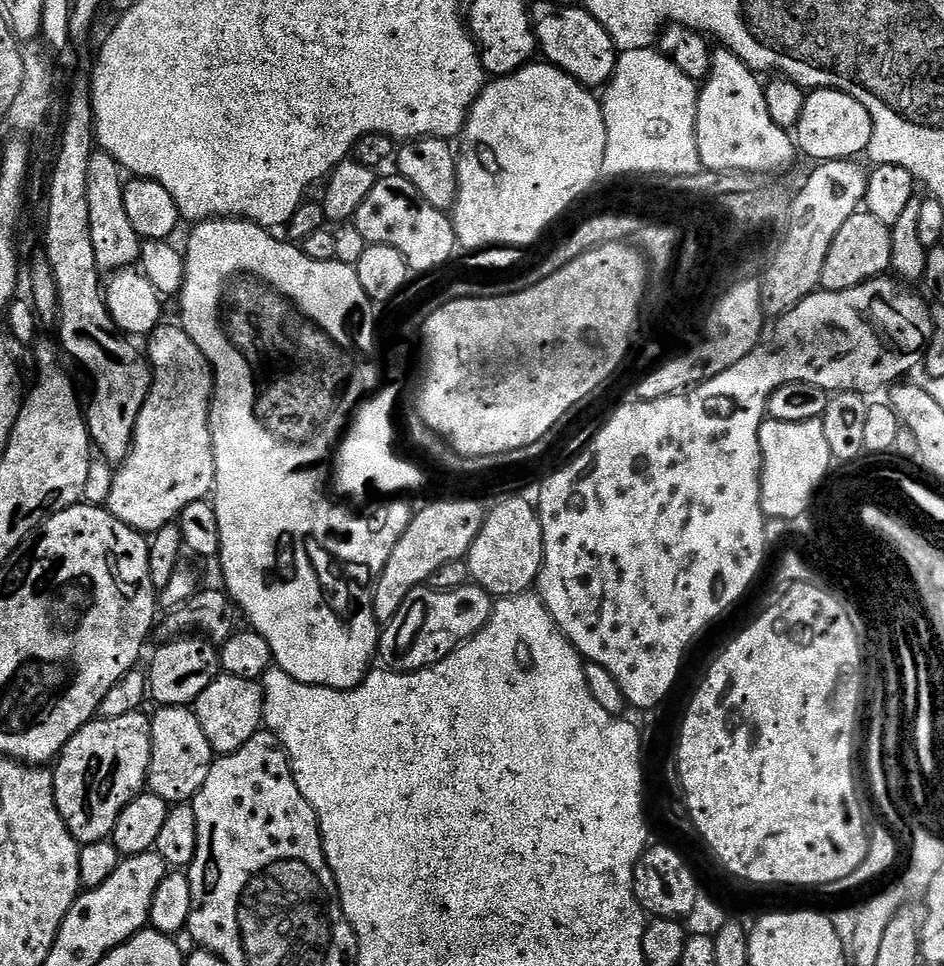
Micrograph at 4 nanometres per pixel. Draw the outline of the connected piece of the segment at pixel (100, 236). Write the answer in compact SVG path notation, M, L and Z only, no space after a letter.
M103 150L92 153L90 158L90 174L86 182L86 198L90 205L90 238L94 238L94 258L98 258L98 266L101 273L113 274L121 269L131 269L139 261L141 238L130 226L130 218L126 214L126 198L124 197L125 181L122 177L122 169L114 157Z

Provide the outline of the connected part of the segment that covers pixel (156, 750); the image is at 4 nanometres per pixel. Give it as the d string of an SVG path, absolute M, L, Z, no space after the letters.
M163 706L151 713L152 757L148 767L147 787L167 804L186 804L191 802L202 790L202 782L212 769L214 753L210 742L206 742L206 733L198 722L191 707L166 708Z

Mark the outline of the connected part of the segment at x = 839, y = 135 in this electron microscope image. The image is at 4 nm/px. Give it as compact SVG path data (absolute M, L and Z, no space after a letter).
M818 88L809 91L804 98L802 118L796 123L794 140L799 151L804 152L812 162L825 160L850 160L859 157L859 152L867 153L872 143L872 119L850 94L839 92L837 88Z

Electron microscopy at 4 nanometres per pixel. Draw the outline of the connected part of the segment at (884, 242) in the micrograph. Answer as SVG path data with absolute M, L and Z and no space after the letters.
M861 210L852 215L850 222L846 222L842 230L838 230L838 238L834 238L830 254L826 254L826 262L822 266L820 288L825 292L850 290L868 280L883 277L891 266L892 234L889 225L878 222L878 218Z

